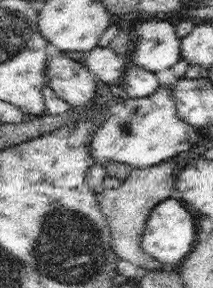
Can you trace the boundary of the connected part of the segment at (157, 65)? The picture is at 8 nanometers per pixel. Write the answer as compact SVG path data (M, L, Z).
M149 19L133 30L137 39L131 60L153 72L173 68L181 60L181 39L169 20Z

